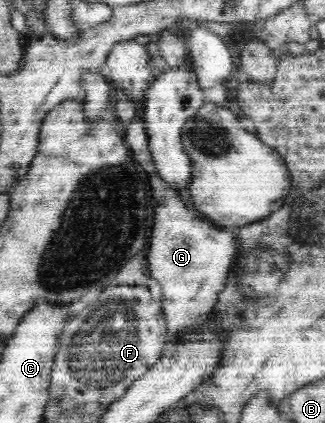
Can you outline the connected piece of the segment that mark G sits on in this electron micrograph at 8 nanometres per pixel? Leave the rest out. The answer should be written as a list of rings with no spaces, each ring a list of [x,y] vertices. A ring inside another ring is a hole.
[[[136,110],[133,120],[125,127],[124,141],[133,159],[148,174],[150,190],[153,192],[154,231],[147,259],[151,277],[161,284],[161,308],[167,323],[167,339],[170,341],[184,335],[186,328],[196,327],[206,316],[211,315],[228,277],[231,277],[241,249],[237,230],[220,229],[212,225],[195,210],[188,209],[178,192],[168,188],[168,184],[158,178],[144,121],[145,110]]]

